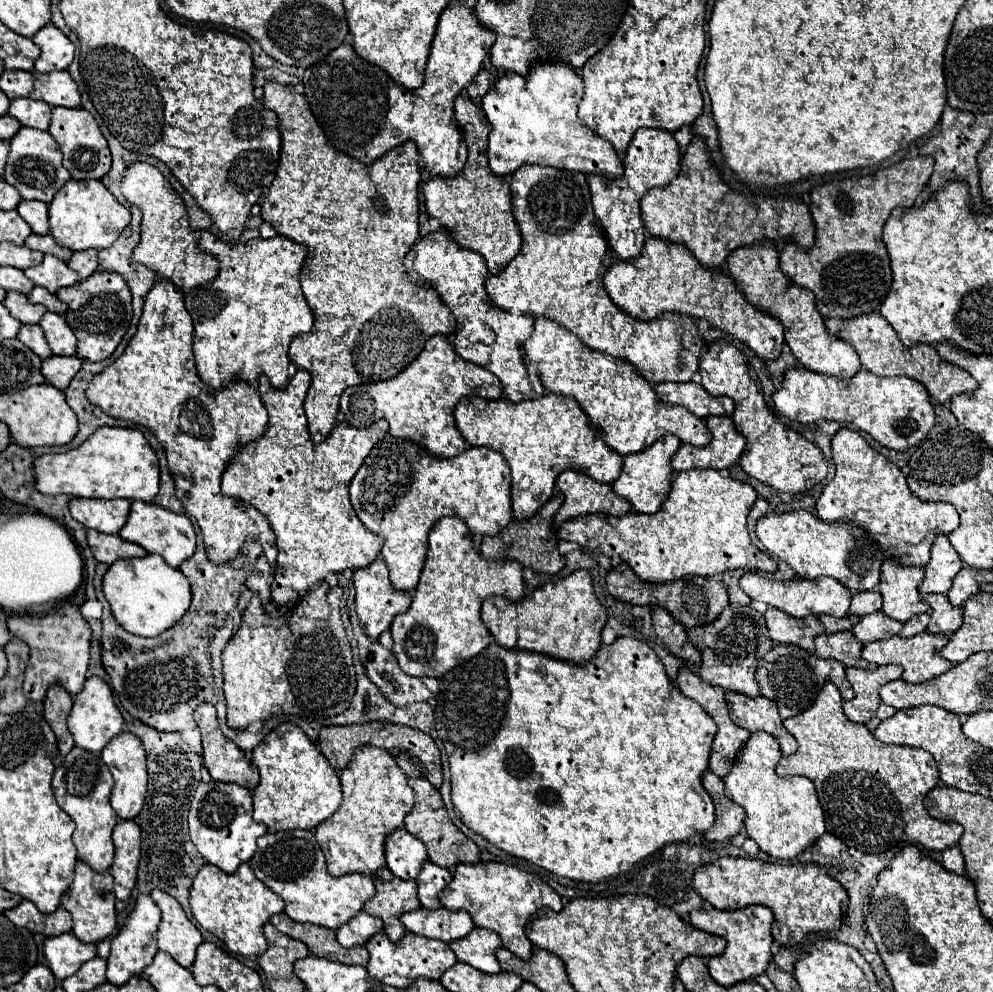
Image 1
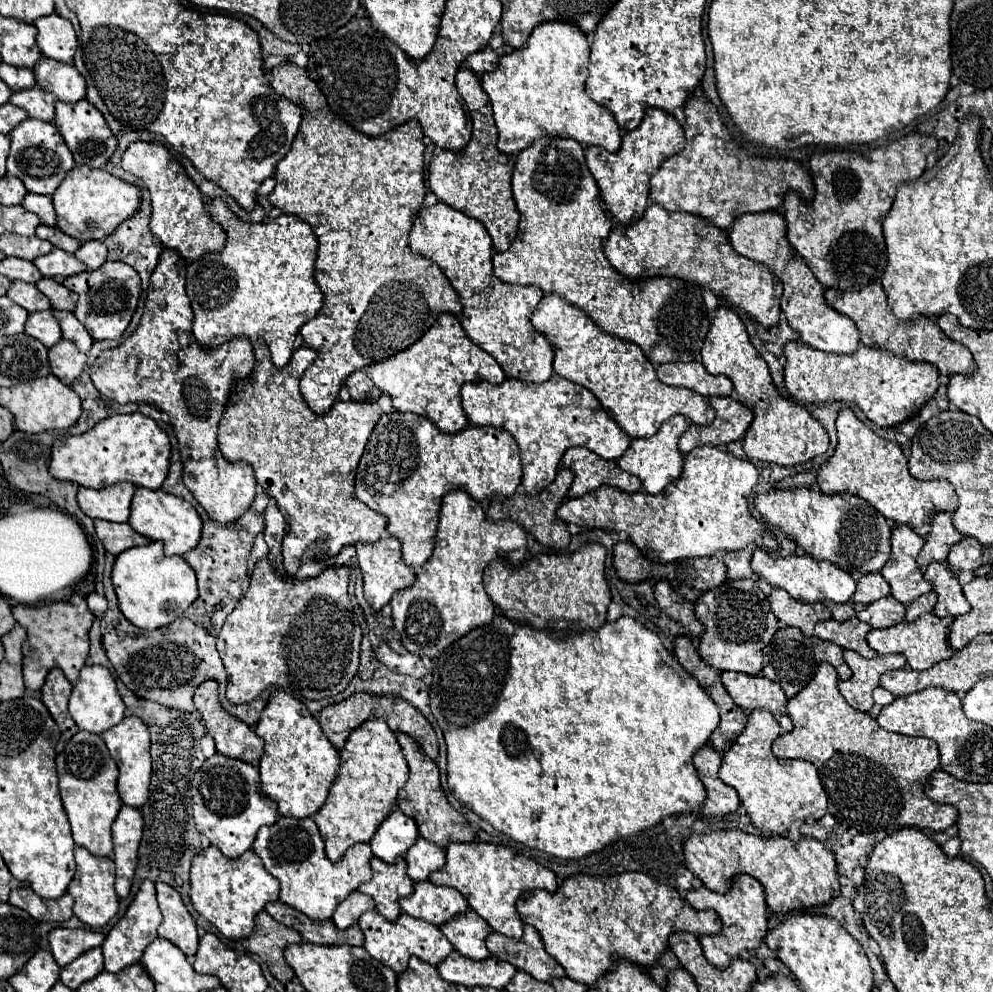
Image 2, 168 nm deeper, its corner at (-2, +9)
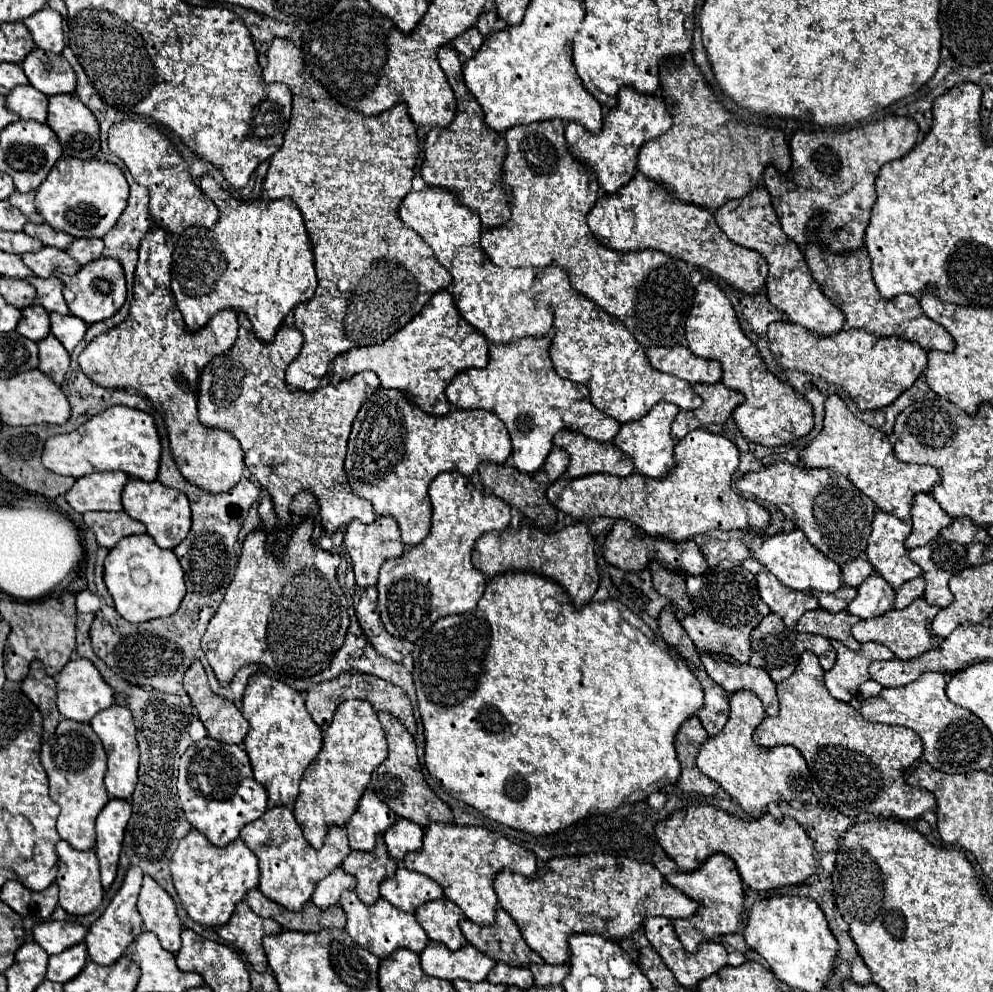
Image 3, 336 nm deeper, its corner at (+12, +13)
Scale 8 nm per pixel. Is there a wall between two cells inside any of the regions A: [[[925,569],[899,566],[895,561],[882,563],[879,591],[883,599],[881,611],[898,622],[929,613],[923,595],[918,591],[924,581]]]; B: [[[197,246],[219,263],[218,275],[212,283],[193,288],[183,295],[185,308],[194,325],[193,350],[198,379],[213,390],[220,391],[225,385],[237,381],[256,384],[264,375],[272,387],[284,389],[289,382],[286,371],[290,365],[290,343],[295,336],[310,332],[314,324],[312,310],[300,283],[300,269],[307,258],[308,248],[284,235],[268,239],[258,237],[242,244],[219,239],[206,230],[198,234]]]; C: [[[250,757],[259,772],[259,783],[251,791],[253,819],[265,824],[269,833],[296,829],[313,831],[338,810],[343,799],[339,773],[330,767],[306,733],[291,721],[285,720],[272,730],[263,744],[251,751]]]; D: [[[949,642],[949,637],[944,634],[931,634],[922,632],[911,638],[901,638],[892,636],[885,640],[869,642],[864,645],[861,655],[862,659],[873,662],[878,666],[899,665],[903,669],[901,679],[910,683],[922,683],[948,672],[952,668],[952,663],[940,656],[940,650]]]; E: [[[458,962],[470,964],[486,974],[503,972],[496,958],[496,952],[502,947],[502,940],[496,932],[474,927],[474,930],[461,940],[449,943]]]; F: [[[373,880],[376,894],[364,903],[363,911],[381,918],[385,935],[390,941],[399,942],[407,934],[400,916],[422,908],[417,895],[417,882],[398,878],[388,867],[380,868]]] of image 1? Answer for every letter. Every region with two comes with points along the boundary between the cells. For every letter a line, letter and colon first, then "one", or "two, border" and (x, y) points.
A: one
B: one
C: one
D: one
E: one
F: one

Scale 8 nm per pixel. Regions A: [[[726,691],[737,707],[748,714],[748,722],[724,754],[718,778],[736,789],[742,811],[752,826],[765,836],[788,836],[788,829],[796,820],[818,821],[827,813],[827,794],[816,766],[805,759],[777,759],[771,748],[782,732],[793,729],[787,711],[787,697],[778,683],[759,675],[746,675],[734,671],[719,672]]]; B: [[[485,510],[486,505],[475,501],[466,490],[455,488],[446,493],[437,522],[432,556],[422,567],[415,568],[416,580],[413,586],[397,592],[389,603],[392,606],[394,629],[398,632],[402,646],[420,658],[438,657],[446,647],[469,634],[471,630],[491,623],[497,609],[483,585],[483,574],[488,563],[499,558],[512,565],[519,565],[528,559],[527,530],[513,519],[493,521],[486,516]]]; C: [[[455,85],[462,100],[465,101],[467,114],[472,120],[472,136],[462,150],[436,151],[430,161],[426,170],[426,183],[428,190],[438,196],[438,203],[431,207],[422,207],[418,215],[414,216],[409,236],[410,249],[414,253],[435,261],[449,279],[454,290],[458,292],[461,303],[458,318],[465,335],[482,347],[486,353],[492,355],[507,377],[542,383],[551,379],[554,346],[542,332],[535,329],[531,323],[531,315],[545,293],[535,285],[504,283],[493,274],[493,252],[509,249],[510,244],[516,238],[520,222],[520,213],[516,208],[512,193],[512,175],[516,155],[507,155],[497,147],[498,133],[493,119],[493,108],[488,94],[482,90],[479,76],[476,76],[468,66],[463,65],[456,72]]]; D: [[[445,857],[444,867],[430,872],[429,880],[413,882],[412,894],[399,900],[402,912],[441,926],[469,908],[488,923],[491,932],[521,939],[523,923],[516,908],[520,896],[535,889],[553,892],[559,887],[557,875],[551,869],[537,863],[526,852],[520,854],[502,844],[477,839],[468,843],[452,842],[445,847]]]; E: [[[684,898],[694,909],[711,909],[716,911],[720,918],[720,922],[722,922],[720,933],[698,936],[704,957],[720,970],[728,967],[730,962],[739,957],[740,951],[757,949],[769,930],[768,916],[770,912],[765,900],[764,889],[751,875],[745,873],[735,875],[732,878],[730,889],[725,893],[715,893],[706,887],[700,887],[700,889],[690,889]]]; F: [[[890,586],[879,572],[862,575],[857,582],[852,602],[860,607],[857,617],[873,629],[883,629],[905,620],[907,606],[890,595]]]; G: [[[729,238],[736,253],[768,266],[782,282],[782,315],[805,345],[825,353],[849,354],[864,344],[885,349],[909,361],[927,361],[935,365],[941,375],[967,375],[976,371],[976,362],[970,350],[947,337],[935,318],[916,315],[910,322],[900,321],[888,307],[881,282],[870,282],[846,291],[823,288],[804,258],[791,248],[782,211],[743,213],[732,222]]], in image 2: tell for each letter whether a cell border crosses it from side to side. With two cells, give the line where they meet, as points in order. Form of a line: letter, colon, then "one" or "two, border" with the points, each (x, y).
A: two, border (748, 714), (754, 708), (765, 708), (774, 717), (783, 731)
B: one
C: two, border (438, 202), (446, 202), (475, 218), (489, 234), (494, 250)
D: two, border (429, 880), (436, 884), (454, 888), (469, 907)
E: one
F: two, border (889, 594), (875, 600), (862, 607)
G: two, border (826, 289), (825, 300), (853, 322), (858, 329), (861, 343)

